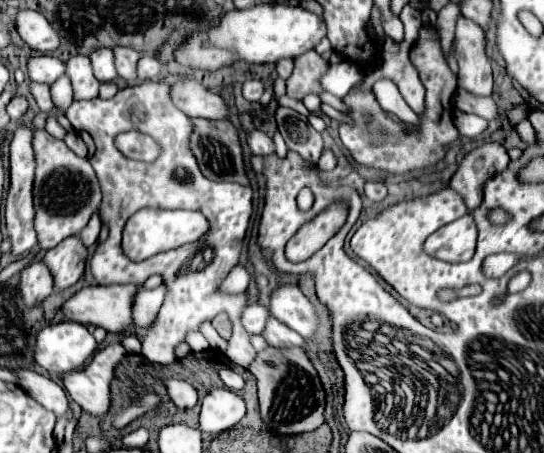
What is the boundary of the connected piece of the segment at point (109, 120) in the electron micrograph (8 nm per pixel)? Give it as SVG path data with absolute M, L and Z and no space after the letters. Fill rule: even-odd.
M155 81L133 85L121 89L113 99L91 99L91 101L75 101L71 103L69 111L65 113L73 129L83 137L87 149L89 149L89 163L93 165L101 189L103 189L103 203L99 207L101 223L109 227L109 237L105 243L101 243L91 259L91 271L99 285L123 285L123 283L135 283L135 279L147 279L151 273L159 273L163 277L163 283L167 285L167 303L161 305L159 317L153 323L153 327L147 331L147 337L143 339L143 355L151 363L173 363L175 347L185 337L187 329L191 327L189 317L215 317L217 313L225 311L229 313L235 337L241 331L241 347L245 347L245 353L241 357L251 357L253 347L249 345L249 333L241 327L239 315L241 309L247 305L247 295L241 293L239 297L225 297L219 291L219 283L225 279L225 275L237 265L239 253L241 253L241 241L245 237L249 217L251 217L251 187L243 187L237 183L213 183L205 179L199 171L199 165L189 149L189 133L193 129L191 119L177 111L177 107L169 101L169 85L161 85ZM137 129L141 133L147 133L157 141L161 147L159 157L151 165L139 165L139 161L129 161L121 153L117 153L117 147L113 145L117 133ZM143 207L159 207L159 209L197 209L201 211L209 221L209 231L205 237L201 237L195 243L153 255L145 261L131 261L127 255L123 255L121 249L121 233L127 223L127 219L137 213ZM197 253L205 253L205 265L201 269L185 269L185 263L189 263L189 257L197 257Z

